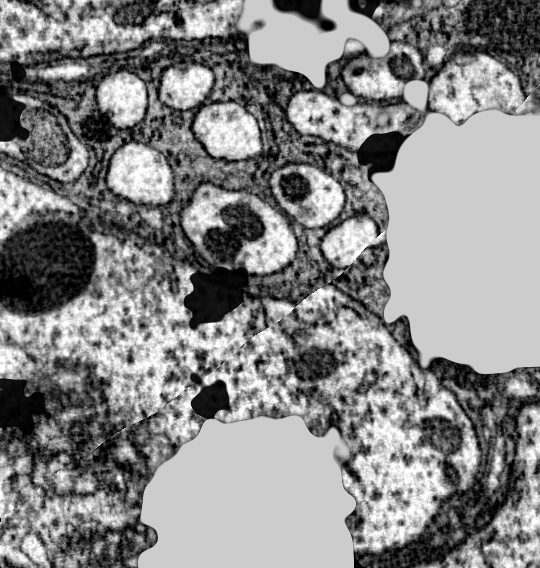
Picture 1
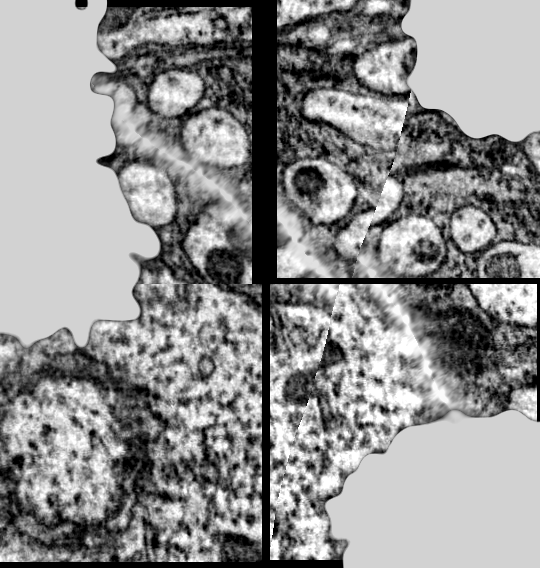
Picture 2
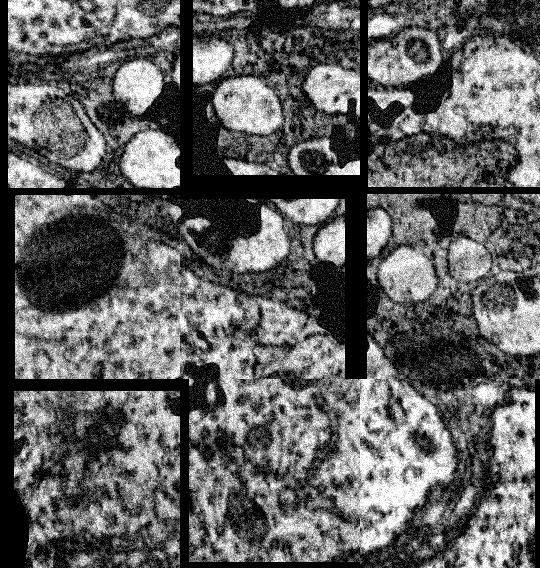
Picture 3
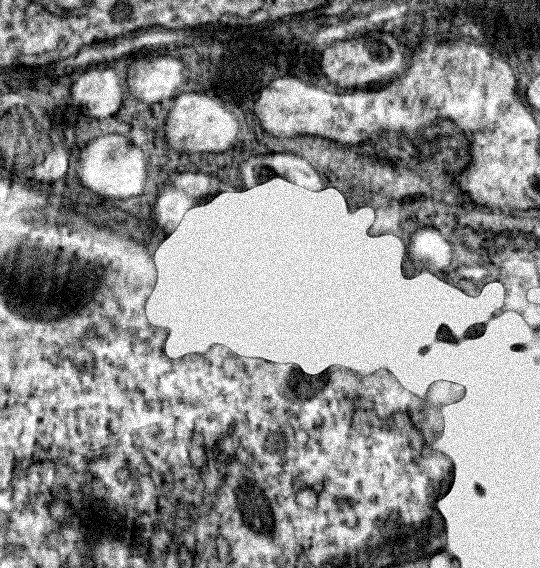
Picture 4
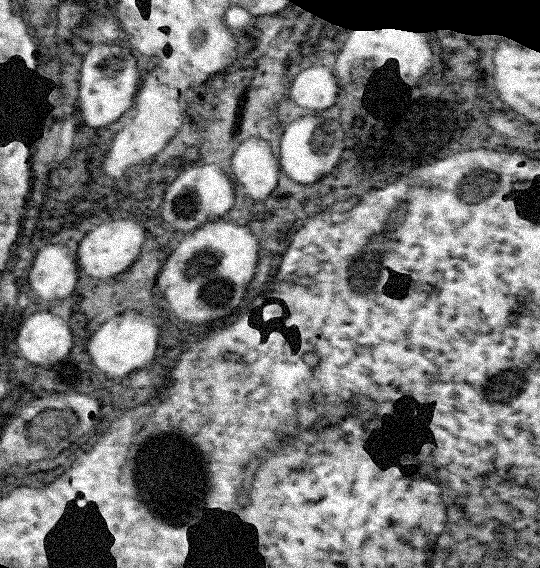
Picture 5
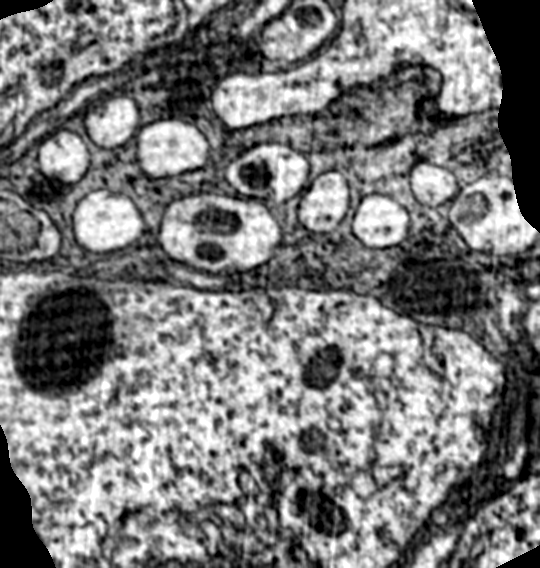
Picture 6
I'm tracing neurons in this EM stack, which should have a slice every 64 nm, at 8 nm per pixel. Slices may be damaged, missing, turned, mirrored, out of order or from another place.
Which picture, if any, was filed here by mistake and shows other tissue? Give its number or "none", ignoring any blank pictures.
none

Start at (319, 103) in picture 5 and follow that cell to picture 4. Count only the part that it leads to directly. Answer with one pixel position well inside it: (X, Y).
(429, 252)

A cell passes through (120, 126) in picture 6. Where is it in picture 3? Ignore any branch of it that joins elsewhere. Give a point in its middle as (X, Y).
(199, 60)

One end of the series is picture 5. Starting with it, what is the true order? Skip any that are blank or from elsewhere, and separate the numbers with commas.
5, 2, 1, 3, 6, 4

